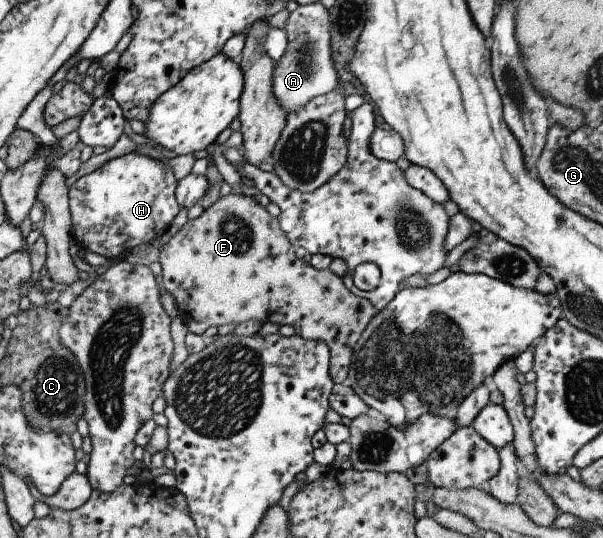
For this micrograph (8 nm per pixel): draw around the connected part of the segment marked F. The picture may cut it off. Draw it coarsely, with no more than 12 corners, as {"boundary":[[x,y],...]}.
{"boundary":[[229,193],[160,249],[189,331],[325,343],[344,384],[376,313]]}

